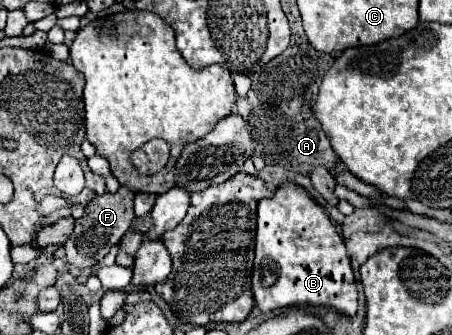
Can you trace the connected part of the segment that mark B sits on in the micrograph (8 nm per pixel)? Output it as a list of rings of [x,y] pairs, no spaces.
[[[283,181],[269,199],[259,201],[257,209],[257,239],[255,239],[255,265],[253,265],[253,295],[255,307],[263,313],[293,307],[293,305],[329,305],[349,317],[357,313],[357,283],[343,237],[333,227],[325,209],[295,183]]]

